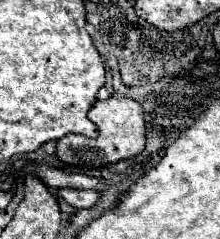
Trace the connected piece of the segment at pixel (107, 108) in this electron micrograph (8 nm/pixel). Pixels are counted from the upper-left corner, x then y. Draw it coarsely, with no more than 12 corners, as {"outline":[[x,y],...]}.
{"outline":[[112,95],[88,117],[98,137],[66,135],[56,157],[78,171],[144,149],[144,109]]}

